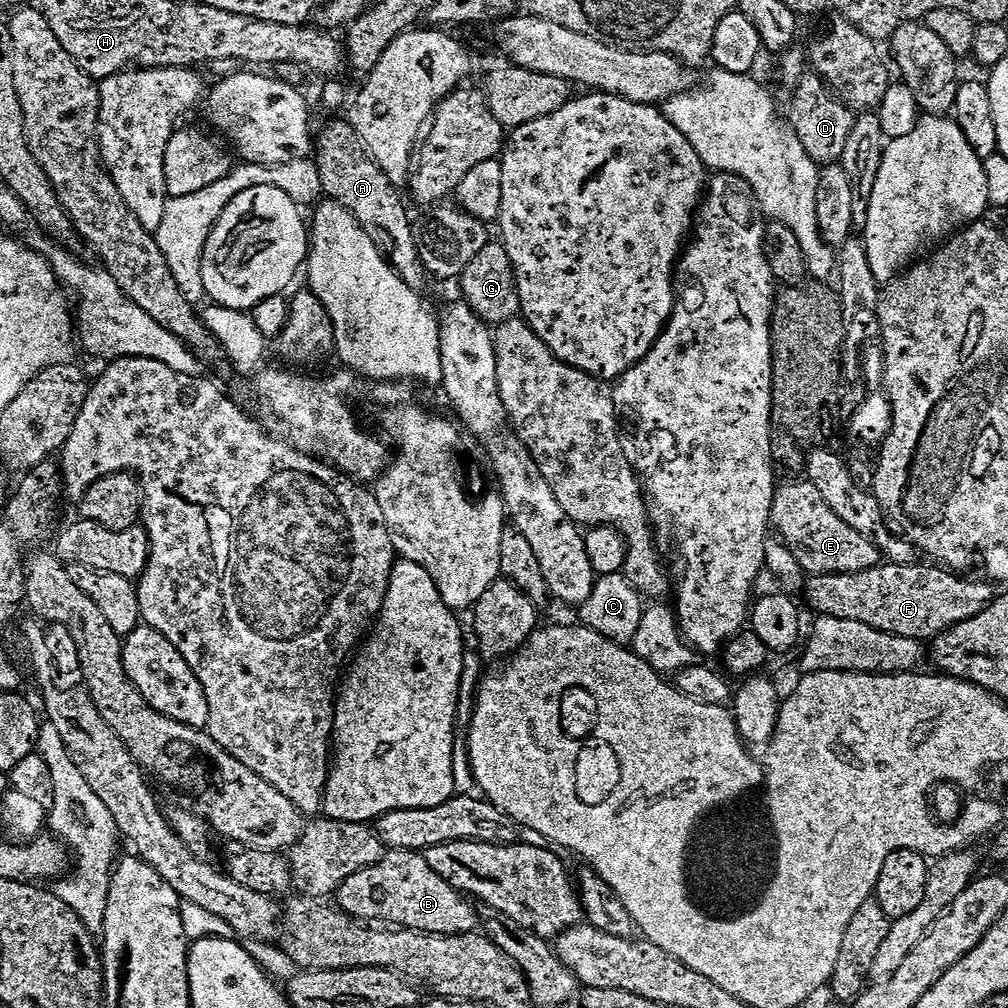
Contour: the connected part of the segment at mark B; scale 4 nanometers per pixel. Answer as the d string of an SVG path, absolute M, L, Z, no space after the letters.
M389 851L374 866L350 874L338 889L339 896L340 911L365 922L443 936L475 932L478 928L478 912L467 904L469 901L460 891L446 882L446 878L430 870L430 862L419 852Z

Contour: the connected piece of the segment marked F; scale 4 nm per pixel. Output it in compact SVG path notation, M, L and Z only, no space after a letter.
M882 562L870 570L854 574L834 574L832 576L812 576L807 581L808 604L814 613L830 618L860 622L874 630L885 631L886 634L897 635L921 642L931 642L943 632L949 632L954 626L982 614L994 599L993 585L984 578L965 578L952 570L940 566L926 568L923 563L893 564Z

